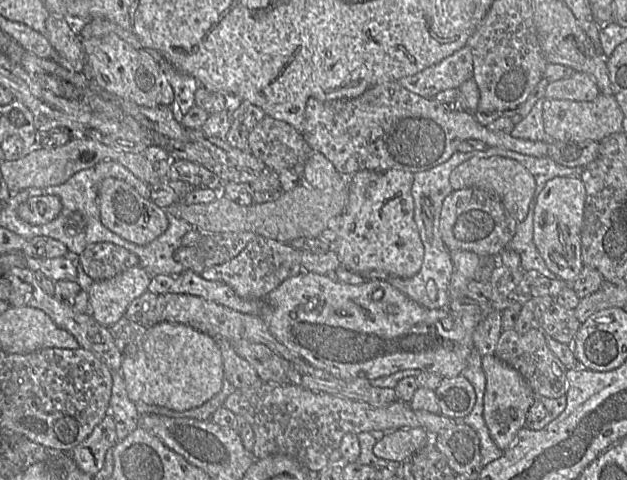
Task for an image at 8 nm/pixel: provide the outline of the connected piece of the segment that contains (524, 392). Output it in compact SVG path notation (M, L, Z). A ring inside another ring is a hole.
M496 354L483 356L482 368L486 376L485 423L496 445L506 451L514 443L519 430L527 424L529 409L537 397L523 376Z

